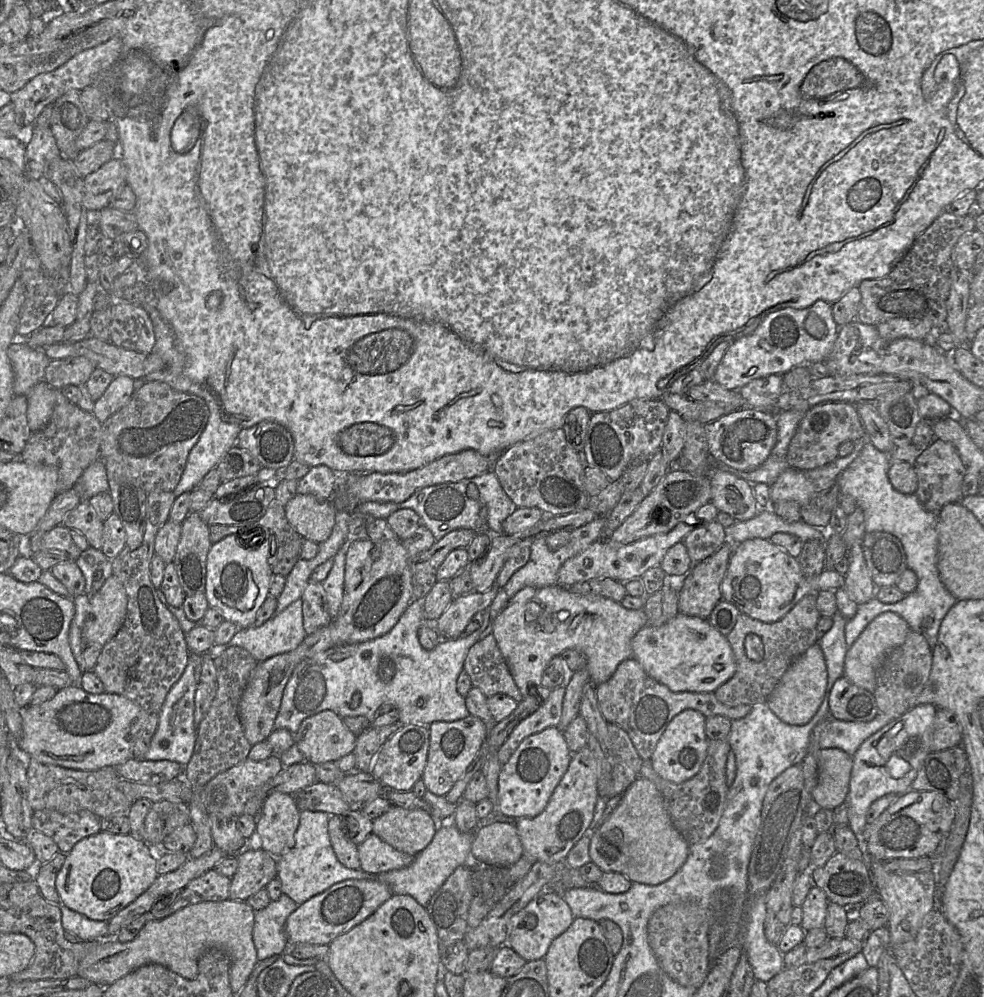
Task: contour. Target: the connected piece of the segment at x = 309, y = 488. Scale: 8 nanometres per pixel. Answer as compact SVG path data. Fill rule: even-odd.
M325 465L311 467L309 472L298 480L297 494L312 494L317 499L330 500L335 492L338 476Z

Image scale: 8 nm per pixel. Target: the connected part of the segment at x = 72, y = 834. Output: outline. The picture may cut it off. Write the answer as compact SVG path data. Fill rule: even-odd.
M44 809L33 812L32 828L52 838L59 851L68 854L78 841L101 831L100 819L88 810L62 814Z

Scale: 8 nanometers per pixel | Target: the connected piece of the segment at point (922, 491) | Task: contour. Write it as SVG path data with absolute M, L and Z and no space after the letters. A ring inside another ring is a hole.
M934 439L916 458L914 467L918 478L915 494L925 510L938 513L945 505L961 501L965 466L954 444Z

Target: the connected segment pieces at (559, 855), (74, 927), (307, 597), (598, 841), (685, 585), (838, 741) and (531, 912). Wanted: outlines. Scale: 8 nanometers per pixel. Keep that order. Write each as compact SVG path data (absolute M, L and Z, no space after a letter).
M588 746L572 754L569 766L542 813L515 820L523 855L548 864L565 863L571 848L590 826L598 798L598 765Z
M58 903L62 914L63 929L69 931L81 940L93 940L97 938L106 938L108 921L92 920L88 917L71 910L67 906Z
M309 581L301 599L303 627L307 635L332 621L328 612L327 595L321 583Z
M638 777L623 792L614 811L596 828L589 856L603 872L618 872L632 883L658 885L670 879L686 862L689 844L674 827L655 784Z
M725 543L710 557L694 564L683 579L678 582L678 612L691 617L708 619L716 604L722 600L721 584L726 575L735 545Z
M878 713L869 722L853 722L832 718L821 734L820 748L839 748L852 757L866 739L893 720L893 717L883 713Z
M546 889L512 917L506 942L526 961L544 959L551 942L571 925L574 918L562 894Z

